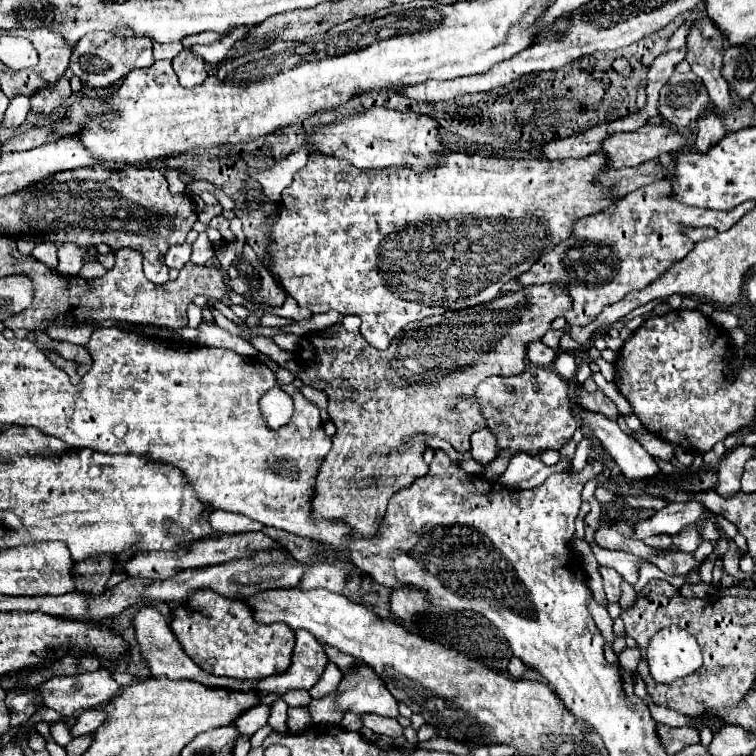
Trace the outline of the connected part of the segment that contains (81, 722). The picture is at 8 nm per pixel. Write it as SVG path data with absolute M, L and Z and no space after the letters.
M93 708L93 710L85 710L77 720L75 724L71 726L71 736L77 738L77 736L83 736L83 734L91 734L93 730L97 730L103 720L105 720L105 712L101 708Z

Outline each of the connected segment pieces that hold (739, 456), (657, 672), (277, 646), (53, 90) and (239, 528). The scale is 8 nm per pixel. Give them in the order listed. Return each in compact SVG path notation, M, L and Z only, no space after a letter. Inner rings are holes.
M737 446L729 454L725 454L717 466L717 476L719 476L719 486L717 492L723 496L733 496L741 490L741 474L743 474L743 464L755 456L753 446Z
M677 626L659 630L646 652L650 674L657 682L673 682L701 668L703 658L695 638Z
M197 590L193 596L187 598L187 608L179 606L173 614L171 630L175 632L177 640L185 648L185 652L209 674L215 676L229 676L237 680L261 680L273 674L283 674L291 666L291 654L295 646L295 632L289 630L285 624L259 624L253 620L251 608L241 600L221 598L211 590Z
M65 78L59 80L59 84L41 90L31 98L31 112L41 114L41 116L51 116L59 108L65 108L71 98L71 88Z
M209 510L209 524L213 536L227 536L227 534L243 534L243 532L259 532L265 526L261 522L253 522L241 514L233 514L227 510Z

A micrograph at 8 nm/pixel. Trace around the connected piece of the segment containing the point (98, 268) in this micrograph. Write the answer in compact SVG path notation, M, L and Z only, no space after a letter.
M95 260L95 262L87 262L87 264L81 268L81 274L79 274L79 276L89 280L89 278L99 278L99 276L105 274L105 272L107 272L107 270L101 266L101 262Z

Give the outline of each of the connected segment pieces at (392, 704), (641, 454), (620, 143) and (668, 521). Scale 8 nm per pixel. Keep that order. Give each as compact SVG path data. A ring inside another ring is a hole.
M359 664L343 676L335 702L339 710L349 710L355 714L377 714L389 718L399 716L397 700L367 664Z
M579 410L577 418L597 436L627 478L647 480L661 472L653 456L633 436L627 436L619 428L617 420L609 420L603 414L591 414L589 410Z
M647 124L635 132L611 134L601 144L601 152L609 158L609 170L619 170L655 160L665 152L671 154L671 150L677 152L685 142L687 140L681 134L671 132L667 126Z
M685 502L685 504L669 504L667 508L659 510L653 518L639 522L633 528L633 538L649 538L649 536L657 536L657 534L677 534L683 526L697 522L697 518L707 512L705 506L701 506L699 502Z

